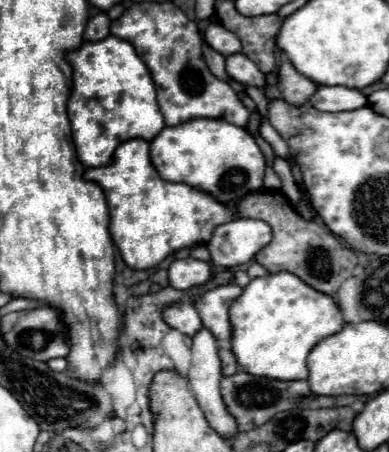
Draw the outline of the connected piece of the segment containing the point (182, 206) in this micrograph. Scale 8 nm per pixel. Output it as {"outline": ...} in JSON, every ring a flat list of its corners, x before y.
{"outline":[[132,139,124,141,116,147,110,165,102,167,92,167,84,171,86,181,94,181,100,185,104,191,108,211,110,211,110,235,114,245,118,247,124,263,132,269,150,269,158,265,164,257,170,253,182,249,182,247,192,247,192,245,206,245,208,237,212,237,212,229,234,219,232,207,220,205,220,201,212,201,212,197,204,197,204,193,196,193,190,185,184,183,170,183,160,179,156,169,150,163,148,157,148,141,144,139]]}

